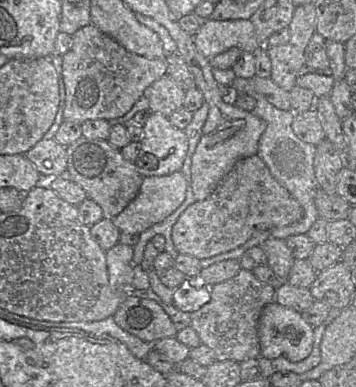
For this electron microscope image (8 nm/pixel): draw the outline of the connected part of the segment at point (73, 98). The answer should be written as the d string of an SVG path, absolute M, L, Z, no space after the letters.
M93 24L86 25L75 32L71 47L63 55L62 78L66 96L63 119L83 124L87 120L119 118L133 107L150 84L165 75L167 75L165 58L146 58L130 52Z

